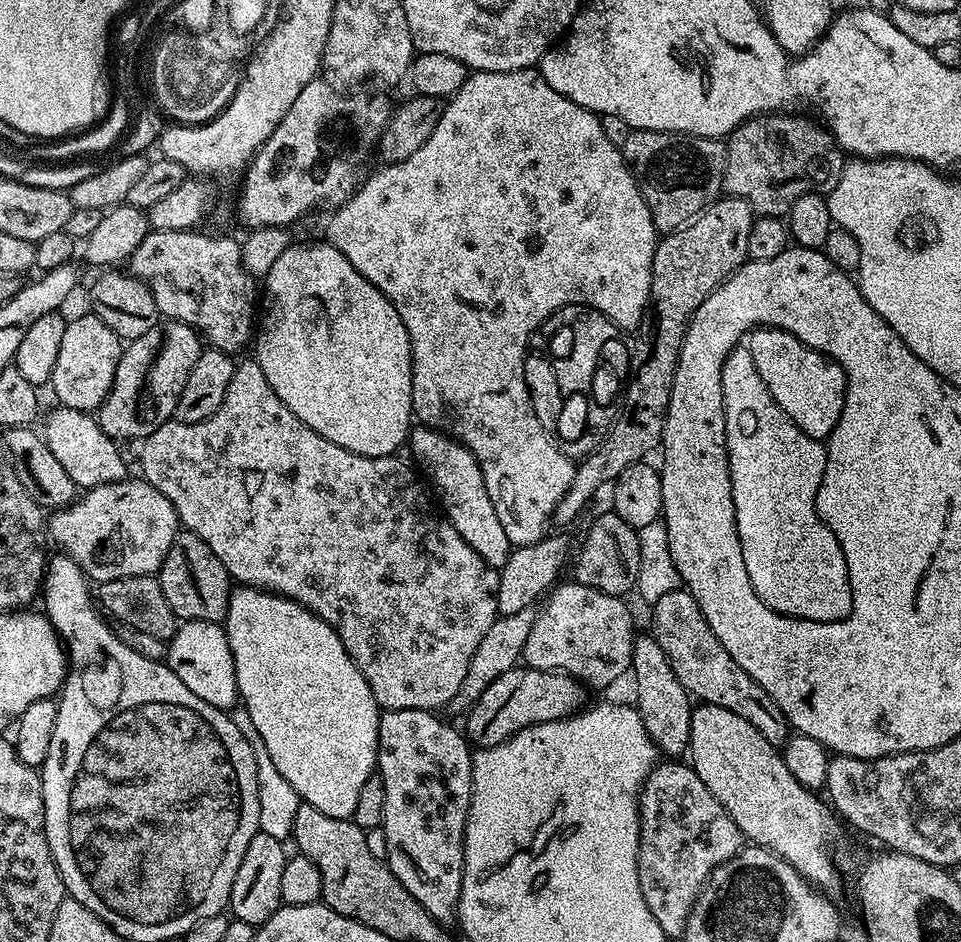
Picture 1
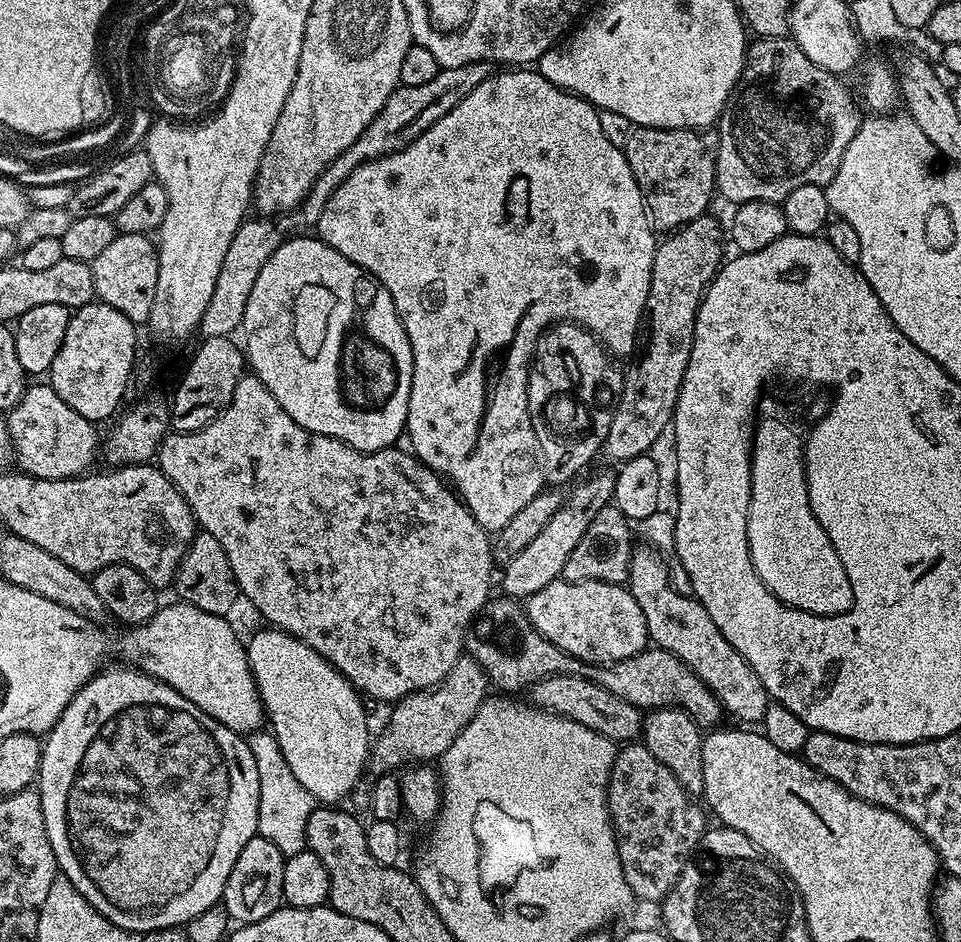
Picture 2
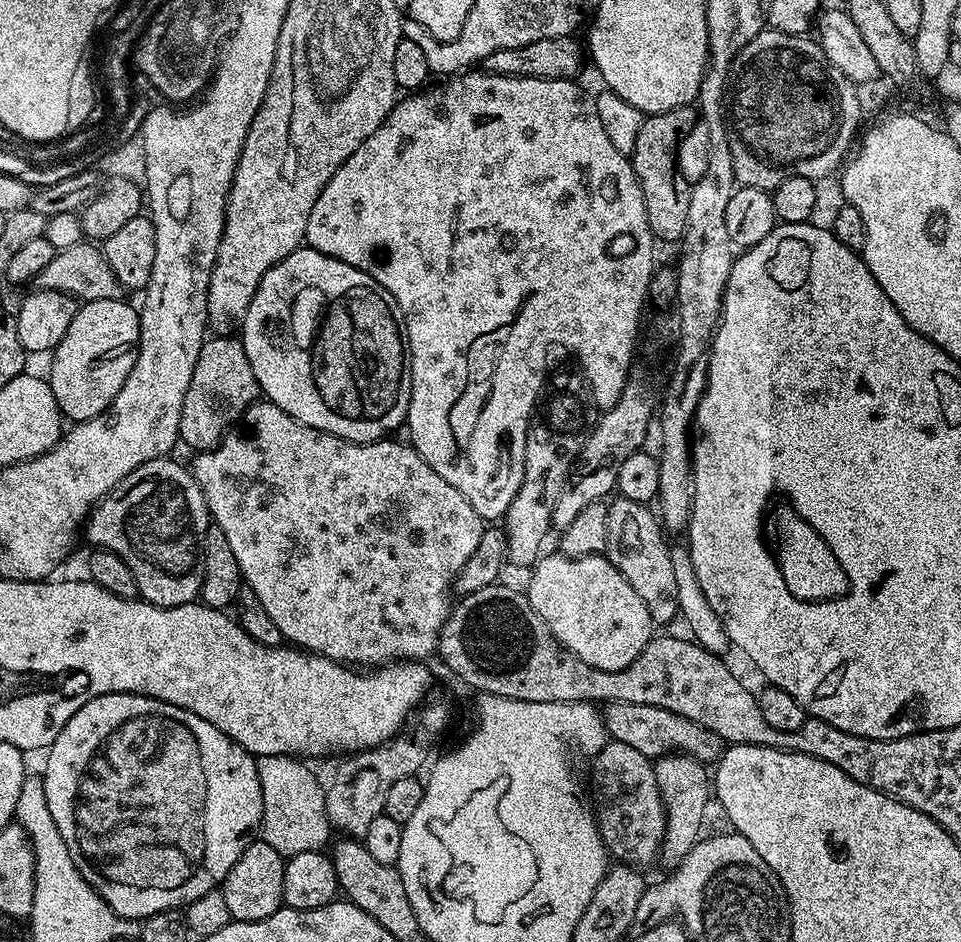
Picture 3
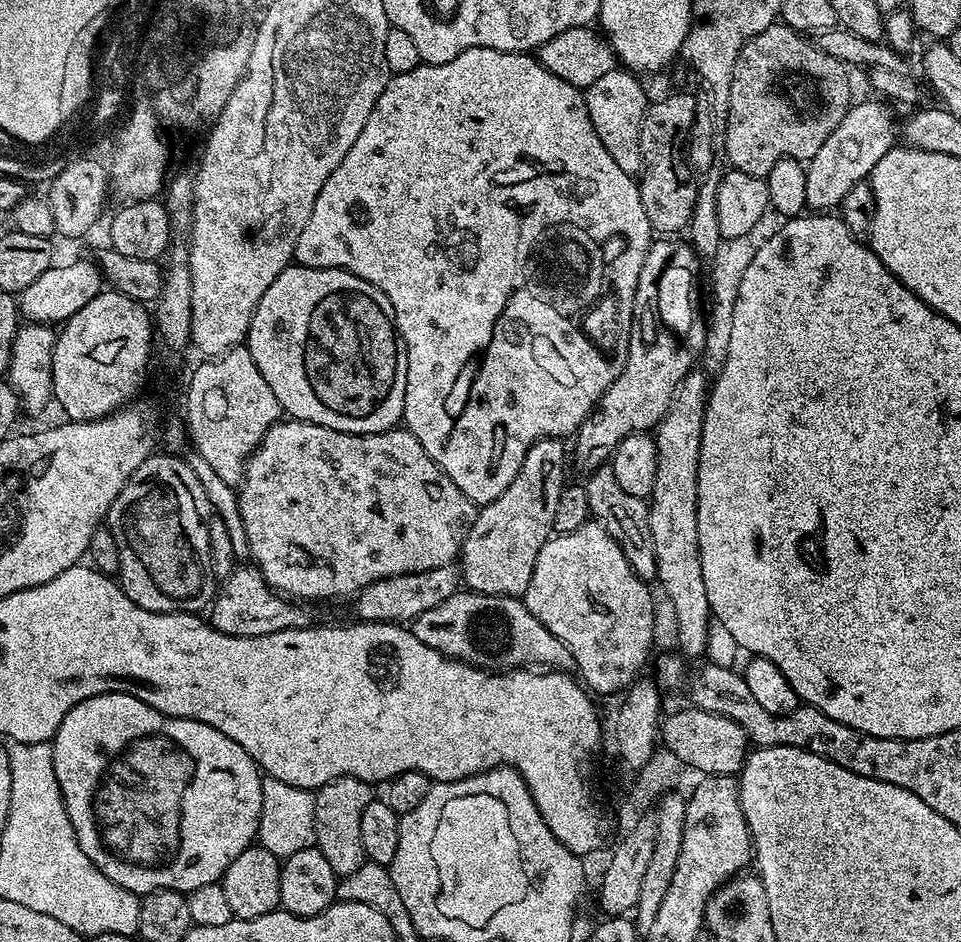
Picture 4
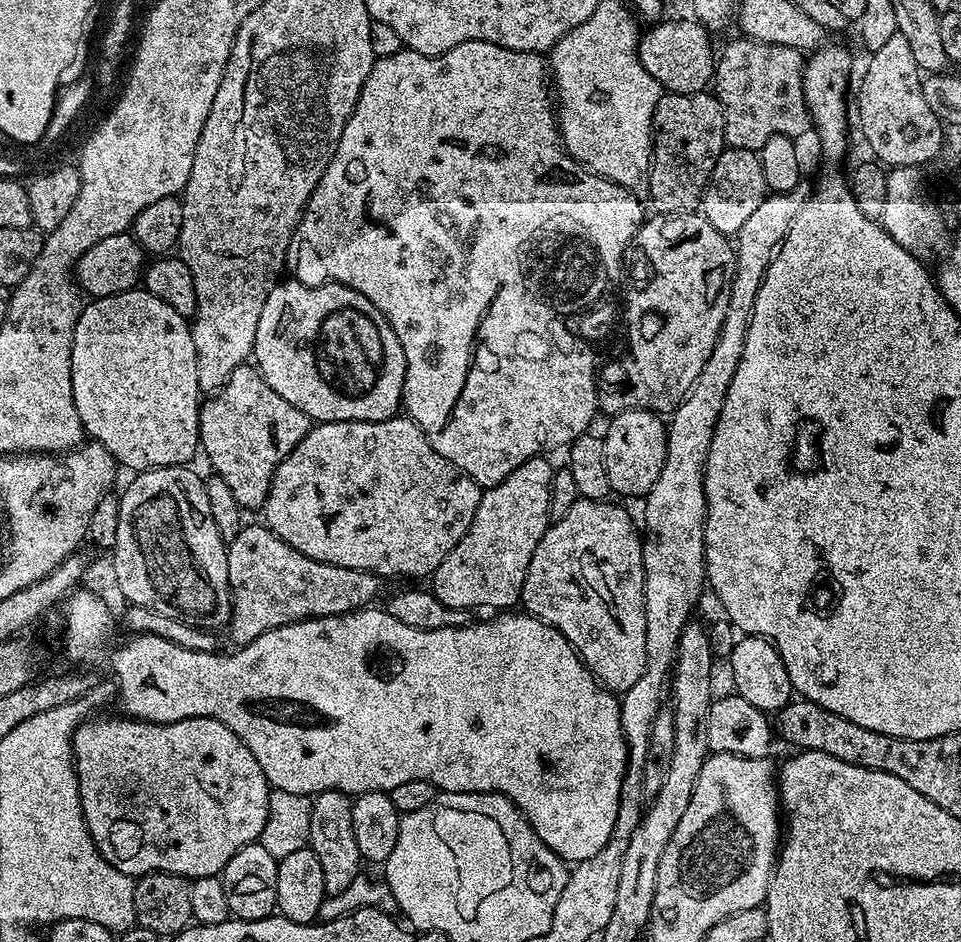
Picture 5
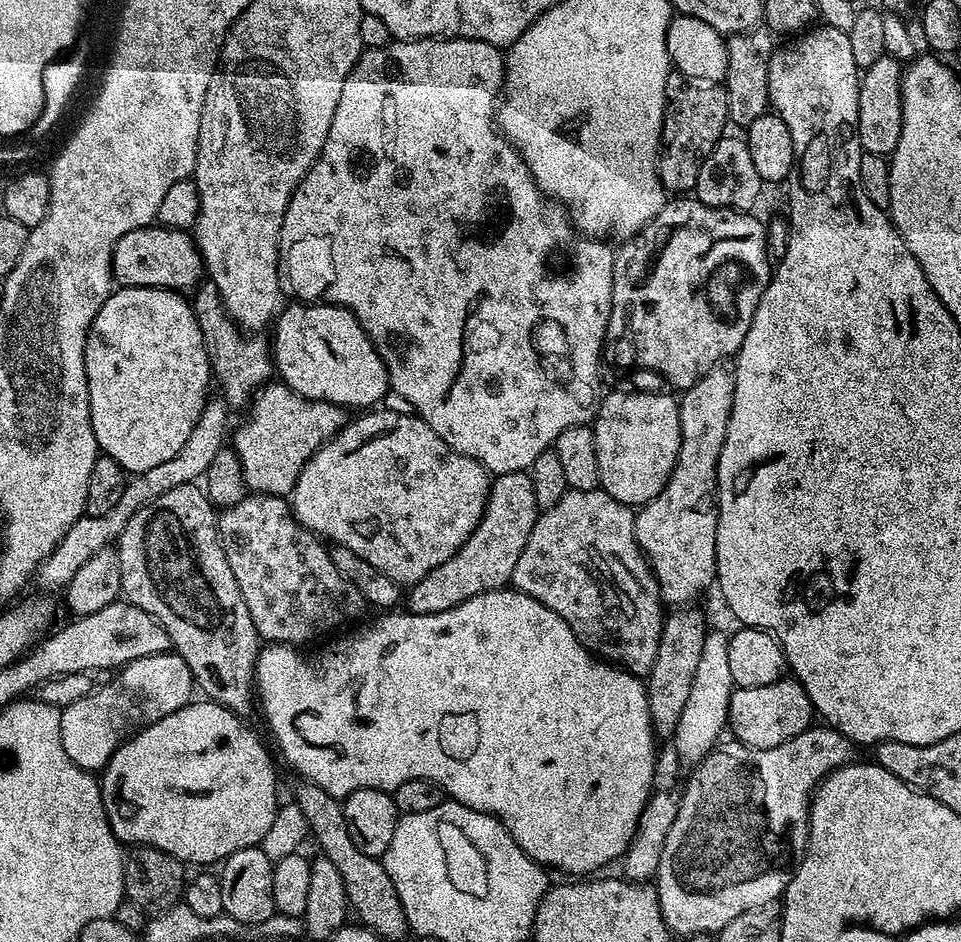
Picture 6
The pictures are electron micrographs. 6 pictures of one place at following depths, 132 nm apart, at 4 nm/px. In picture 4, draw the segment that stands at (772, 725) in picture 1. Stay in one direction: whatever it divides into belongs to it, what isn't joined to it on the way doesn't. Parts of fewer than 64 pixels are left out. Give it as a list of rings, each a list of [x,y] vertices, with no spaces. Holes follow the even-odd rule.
[[[611,466],[597,468],[583,481],[586,490],[586,502],[590,502],[590,513],[599,523],[604,525],[610,538],[618,542],[622,554],[630,562],[634,574],[645,582],[656,580],[656,559],[654,558],[654,538],[650,534],[650,518],[648,517],[649,501],[643,496],[626,494],[622,486],[618,486],[618,478],[614,478]]]

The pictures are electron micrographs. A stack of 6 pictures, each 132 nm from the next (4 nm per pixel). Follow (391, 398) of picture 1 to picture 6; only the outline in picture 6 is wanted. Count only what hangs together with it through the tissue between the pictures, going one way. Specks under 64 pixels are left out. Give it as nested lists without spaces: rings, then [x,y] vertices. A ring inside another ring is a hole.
[[[292,302],[275,317],[276,344],[274,340],[274,368],[279,379],[302,398],[321,400],[342,406],[345,410],[368,410],[384,395],[389,395],[388,367],[384,364],[366,330],[350,310],[337,304],[323,302]]]

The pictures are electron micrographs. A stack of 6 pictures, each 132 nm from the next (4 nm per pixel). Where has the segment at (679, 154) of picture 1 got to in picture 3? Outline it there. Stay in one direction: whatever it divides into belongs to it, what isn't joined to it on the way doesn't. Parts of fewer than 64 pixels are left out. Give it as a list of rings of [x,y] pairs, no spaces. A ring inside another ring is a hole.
[[[692,106],[645,115],[638,130],[638,142],[634,142],[630,157],[632,169],[640,183],[648,225],[657,241],[679,241],[686,230],[686,213],[690,210],[692,189],[690,180],[680,176],[676,169],[676,151],[680,148],[680,139],[691,134],[696,120],[698,124],[698,112]]]

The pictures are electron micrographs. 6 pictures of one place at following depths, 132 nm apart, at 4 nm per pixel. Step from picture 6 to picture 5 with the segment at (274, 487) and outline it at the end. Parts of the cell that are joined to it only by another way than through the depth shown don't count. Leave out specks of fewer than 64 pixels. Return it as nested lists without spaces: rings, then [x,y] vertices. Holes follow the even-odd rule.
[[[248,362],[238,366],[226,386],[209,395],[200,406],[200,448],[212,463],[211,471],[230,486],[234,502],[242,510],[263,509],[273,474],[312,427],[313,420],[298,406],[290,406],[282,394],[270,390],[259,368]]]

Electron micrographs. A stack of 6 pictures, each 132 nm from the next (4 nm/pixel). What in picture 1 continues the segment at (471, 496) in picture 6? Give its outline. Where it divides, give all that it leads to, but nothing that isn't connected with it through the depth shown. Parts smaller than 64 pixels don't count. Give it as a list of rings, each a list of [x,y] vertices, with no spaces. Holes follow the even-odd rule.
[[[254,358],[239,361],[236,364],[234,374],[230,378],[230,386],[226,386],[226,398],[222,398],[222,406],[218,406],[218,410],[210,418],[193,424],[187,424],[175,418],[170,419],[162,426],[158,426],[158,430],[144,437],[139,448],[140,468],[144,471],[141,472],[143,479],[162,494],[166,494],[166,498],[170,498],[181,525],[187,531],[198,534],[198,538],[202,538],[202,542],[206,542],[206,546],[210,546],[210,550],[218,554],[222,566],[226,566],[229,576],[237,585],[249,584],[252,588],[285,596],[322,617],[336,631],[342,646],[346,646],[346,654],[350,654],[358,670],[362,670],[381,709],[430,712],[440,710],[443,704],[444,707],[451,705],[452,699],[456,697],[462,682],[468,676],[474,650],[478,650],[478,642],[482,642],[486,630],[494,626],[499,613],[496,591],[500,573],[497,569],[491,568],[464,541],[462,534],[454,530],[452,523],[437,511],[417,469],[411,463],[403,464],[399,460],[401,457],[396,454],[391,456],[354,454],[342,446],[334,446],[334,442],[310,430],[310,426],[301,422],[284,405],[282,398],[278,398],[278,394],[270,390],[270,382],[266,382],[266,374],[262,374],[262,366],[258,366]]]

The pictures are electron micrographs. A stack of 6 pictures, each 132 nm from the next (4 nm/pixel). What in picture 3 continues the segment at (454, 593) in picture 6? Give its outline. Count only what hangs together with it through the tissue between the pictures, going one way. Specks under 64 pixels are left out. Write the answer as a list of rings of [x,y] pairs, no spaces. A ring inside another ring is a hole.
[[[526,442],[526,454],[524,455],[524,477],[522,486],[518,486],[518,494],[514,494],[514,502],[510,502],[508,513],[502,517],[503,527],[508,538],[507,559],[516,564],[535,565],[542,555],[540,547],[544,544],[548,532],[552,528],[552,515],[554,505],[562,494],[562,486],[568,481],[568,473],[572,471],[572,463],[568,456],[554,456],[556,450],[534,446],[532,442]]]

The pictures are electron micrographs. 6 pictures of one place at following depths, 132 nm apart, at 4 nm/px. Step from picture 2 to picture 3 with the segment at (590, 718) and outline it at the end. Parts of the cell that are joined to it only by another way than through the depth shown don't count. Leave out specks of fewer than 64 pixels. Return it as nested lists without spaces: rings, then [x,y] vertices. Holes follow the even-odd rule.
[[[610,702],[603,705],[602,715],[612,740],[634,746],[635,750],[649,758],[667,756],[669,752],[683,752],[685,756],[701,760],[705,766],[712,766],[726,747],[726,742],[718,738],[714,730],[706,730],[706,726],[690,722],[690,718],[682,718],[682,714],[674,714],[658,706],[646,706],[642,702]]]

